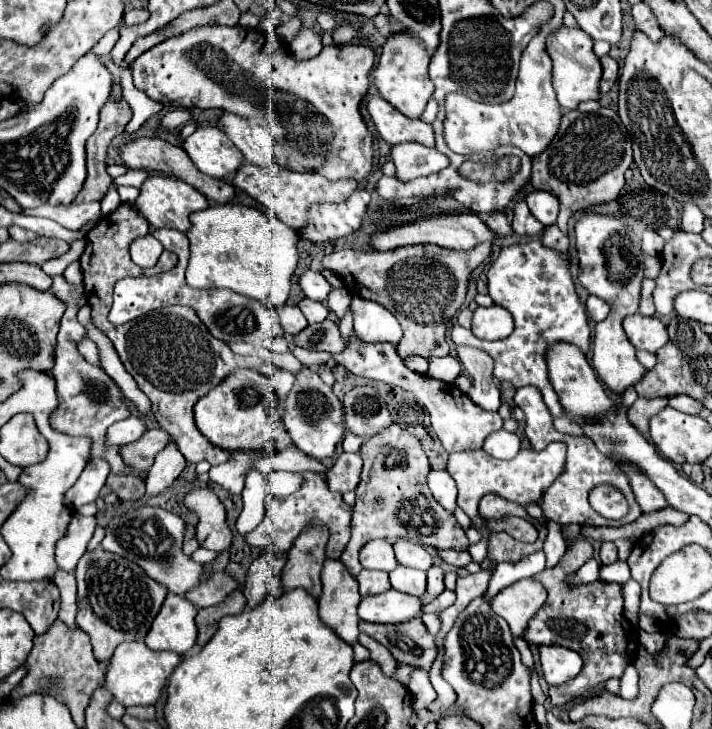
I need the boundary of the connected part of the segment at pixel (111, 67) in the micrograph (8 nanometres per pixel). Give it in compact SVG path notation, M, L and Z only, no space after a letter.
M106 59L104 64L114 79L120 78L120 84L122 84L122 90L124 90L124 100L126 100L126 102L130 104L130 108L132 108L132 120L126 124L124 132L126 132L126 134L134 134L148 118L160 114L166 106L160 104L160 102L156 102L156 100L152 100L152 98L148 98L146 94L142 94L142 92L134 86L130 72L126 72L126 70L116 66L111 59Z

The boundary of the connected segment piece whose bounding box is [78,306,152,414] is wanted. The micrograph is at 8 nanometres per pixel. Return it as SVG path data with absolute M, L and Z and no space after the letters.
M88 306L78 312L78 320L80 320L80 324L86 328L86 336L96 342L98 354L100 354L100 366L106 370L106 374L122 388L124 396L126 396L128 400L132 400L140 412L150 414L150 412L152 412L152 410L150 410L150 400L140 392L140 388L138 388L138 386L134 384L134 380L128 376L126 368L120 364L120 358L118 358L118 354L116 354L112 342L92 324L92 320L90 320L90 308L88 308Z

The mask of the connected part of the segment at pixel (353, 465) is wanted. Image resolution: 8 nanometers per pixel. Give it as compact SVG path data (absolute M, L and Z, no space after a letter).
M342 452L334 466L326 472L327 484L334 492L350 492L360 482L360 470L362 458L358 454Z

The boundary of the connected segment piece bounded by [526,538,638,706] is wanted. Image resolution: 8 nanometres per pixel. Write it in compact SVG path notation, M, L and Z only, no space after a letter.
M580 538L562 556L560 564L556 564L552 570L546 568L542 574L538 574L538 580L542 580L542 584L548 590L548 600L538 610L538 616L530 620L526 642L528 644L566 642L566 628L570 628L570 644L562 646L572 648L584 656L584 668L574 680L562 686L550 686L550 700L554 706L564 706L566 702L570 702L570 698L580 696L588 688L604 684L610 678L620 678L624 668L634 660L634 652L638 648L638 630L622 614L624 598L620 584L608 584L598 580L588 585L576 586L573 590L568 584L564 584L564 578L576 572L590 558L592 558L592 544L586 538Z

